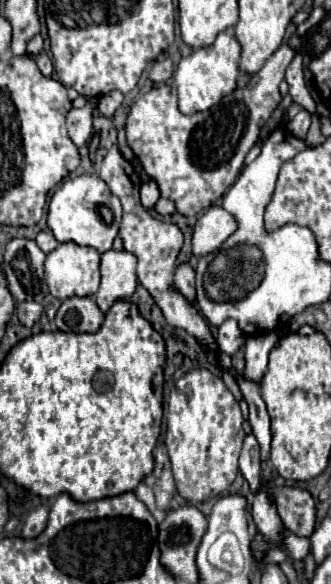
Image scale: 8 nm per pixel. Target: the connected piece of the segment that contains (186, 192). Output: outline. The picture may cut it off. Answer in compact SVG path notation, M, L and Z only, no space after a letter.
M282 45L244 87L204 113L182 115L176 103L176 89L166 83L150 89L132 105L126 119L126 141L148 177L156 181L160 195L170 199L178 213L194 217L206 211L236 181L246 153L258 141L260 127L282 99L278 85L292 57L294 51Z

